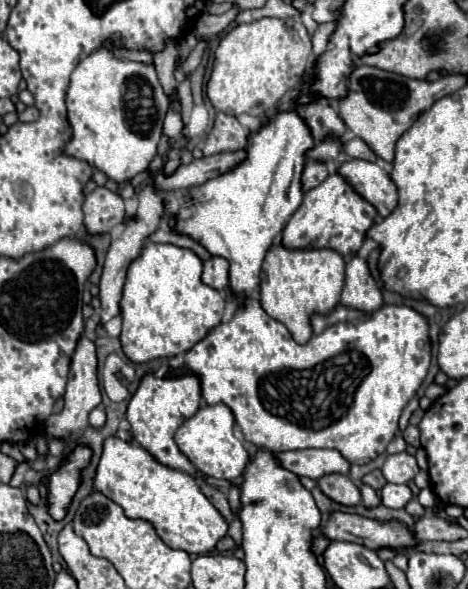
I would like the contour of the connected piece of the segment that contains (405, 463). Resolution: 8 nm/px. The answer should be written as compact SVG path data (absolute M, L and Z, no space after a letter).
M400 452L400 454L392 454L386 458L384 466L382 466L382 474L388 482L394 484L408 484L416 474L418 474L418 464L416 458L408 452Z

